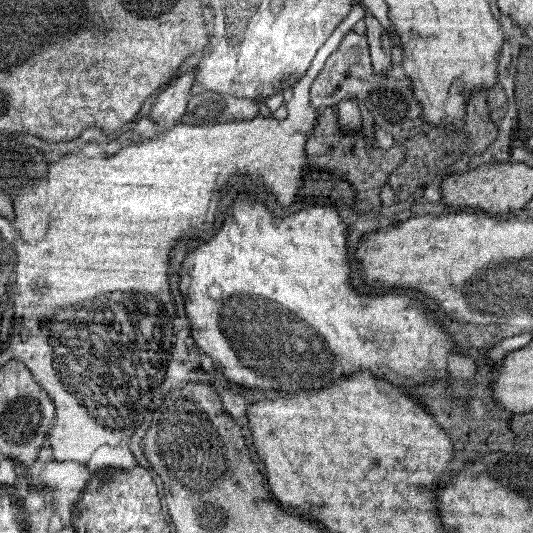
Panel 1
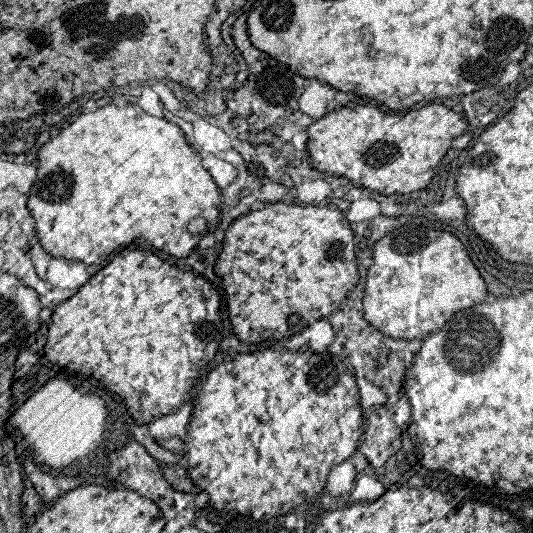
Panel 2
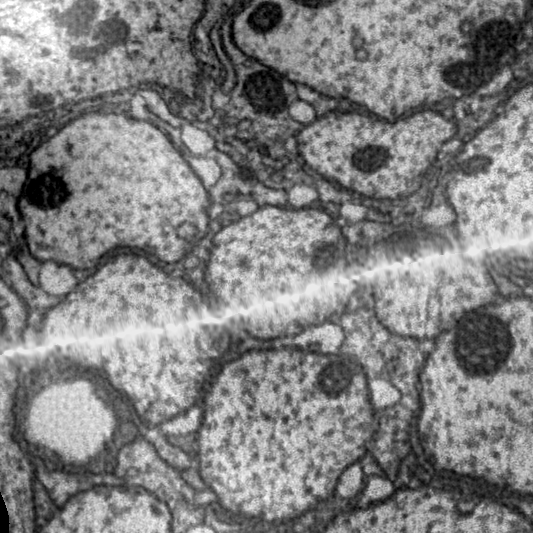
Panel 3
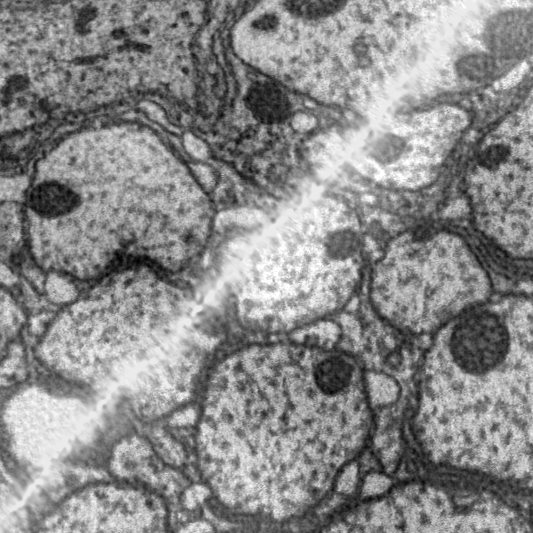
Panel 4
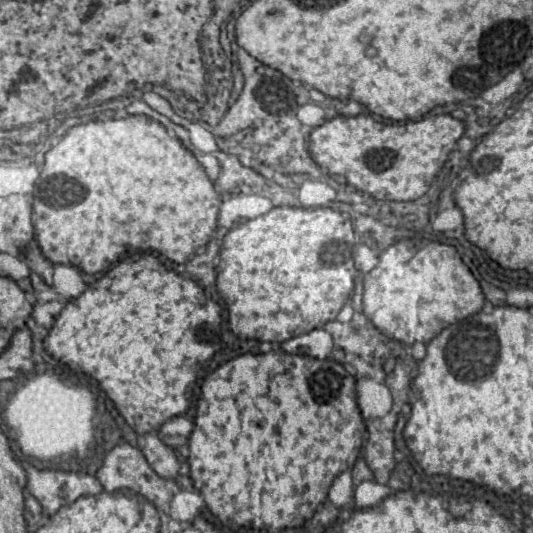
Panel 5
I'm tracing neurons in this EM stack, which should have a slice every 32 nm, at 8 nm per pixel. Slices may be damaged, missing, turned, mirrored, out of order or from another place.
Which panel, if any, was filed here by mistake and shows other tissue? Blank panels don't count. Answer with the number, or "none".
1

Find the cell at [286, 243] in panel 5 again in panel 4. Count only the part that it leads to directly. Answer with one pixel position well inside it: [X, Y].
[297, 260]

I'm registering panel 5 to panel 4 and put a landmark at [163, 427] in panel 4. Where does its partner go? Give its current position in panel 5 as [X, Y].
[156, 436]

